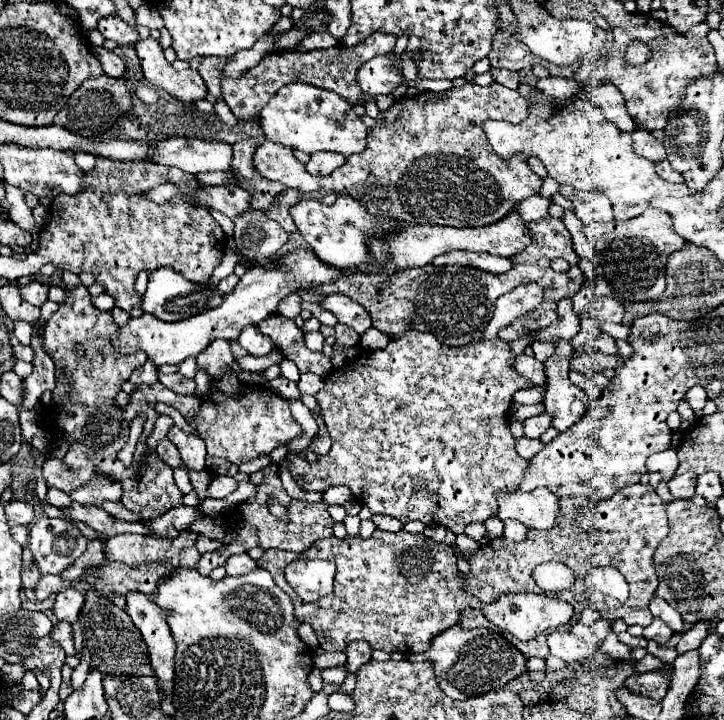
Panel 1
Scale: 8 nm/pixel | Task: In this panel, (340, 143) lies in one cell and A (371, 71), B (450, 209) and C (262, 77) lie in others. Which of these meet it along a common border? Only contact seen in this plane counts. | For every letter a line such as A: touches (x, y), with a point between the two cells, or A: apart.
A: apart
B: touches (278, 143)
C: touches (306, 83)

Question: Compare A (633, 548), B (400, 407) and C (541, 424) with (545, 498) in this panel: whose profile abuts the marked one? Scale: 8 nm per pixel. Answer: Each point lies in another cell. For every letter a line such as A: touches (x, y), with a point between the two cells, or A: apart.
A: touches (553, 525)
B: touches (497, 498)
C: apart

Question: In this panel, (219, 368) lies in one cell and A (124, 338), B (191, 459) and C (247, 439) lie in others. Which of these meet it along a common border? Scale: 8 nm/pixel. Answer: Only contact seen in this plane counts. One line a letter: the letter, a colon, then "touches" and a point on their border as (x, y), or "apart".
A: touches (211, 343)
B: apart
C: touches (222, 376)

